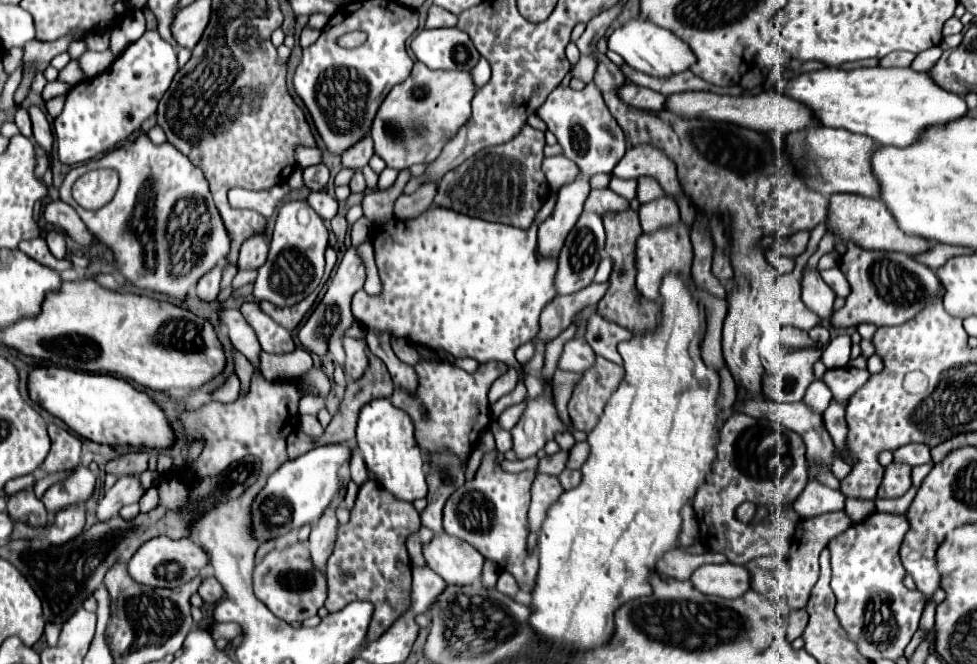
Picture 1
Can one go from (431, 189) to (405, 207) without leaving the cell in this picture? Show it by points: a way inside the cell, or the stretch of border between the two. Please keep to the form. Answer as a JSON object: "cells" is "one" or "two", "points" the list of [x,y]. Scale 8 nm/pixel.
{"cells":"one","points":[[420,204]]}

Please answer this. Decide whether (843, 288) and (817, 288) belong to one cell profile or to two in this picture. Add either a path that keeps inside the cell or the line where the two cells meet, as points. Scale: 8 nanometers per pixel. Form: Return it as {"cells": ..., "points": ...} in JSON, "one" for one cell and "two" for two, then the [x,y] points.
{"cells":"two","points":[[820,272],[823,281],[825,281],[825,283],[827,283],[827,285],[831,287],[836,298]]}

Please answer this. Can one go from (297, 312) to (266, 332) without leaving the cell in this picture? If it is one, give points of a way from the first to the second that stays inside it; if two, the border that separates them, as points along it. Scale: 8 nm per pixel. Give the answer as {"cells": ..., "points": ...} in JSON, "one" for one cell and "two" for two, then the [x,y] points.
{"cells":"two","points":[[260,302],[261,309],[267,315],[270,315],[279,325],[282,325],[287,331],[291,332]]}

